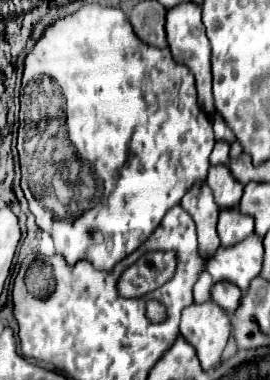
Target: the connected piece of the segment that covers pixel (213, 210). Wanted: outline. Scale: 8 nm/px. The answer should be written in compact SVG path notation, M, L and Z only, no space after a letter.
M197 181L181 199L181 207L191 215L197 225L199 253L207 261L213 257L215 249L221 245L215 225L219 215L219 205L213 201L213 193L205 181Z

